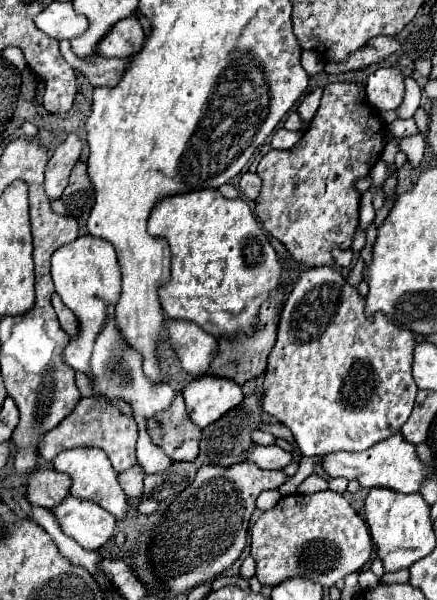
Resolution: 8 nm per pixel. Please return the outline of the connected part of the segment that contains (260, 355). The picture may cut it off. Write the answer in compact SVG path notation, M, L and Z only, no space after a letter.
M275 292L275 298L271 298L271 302L267 302L261 310L261 318L259 318L259 326L255 330L253 336L245 336L245 334L239 334L239 338L235 338L233 342L229 340L223 340L219 338L219 352L217 356L213 358L213 364L209 368L207 374L213 374L213 376L223 376L223 378L231 378L233 382L247 382L251 378L257 378L259 374L265 372L267 368L267 354L271 352L271 346L275 344L275 334L277 334L277 320L279 320L279 304L281 304L281 298L283 298L283 292Z

